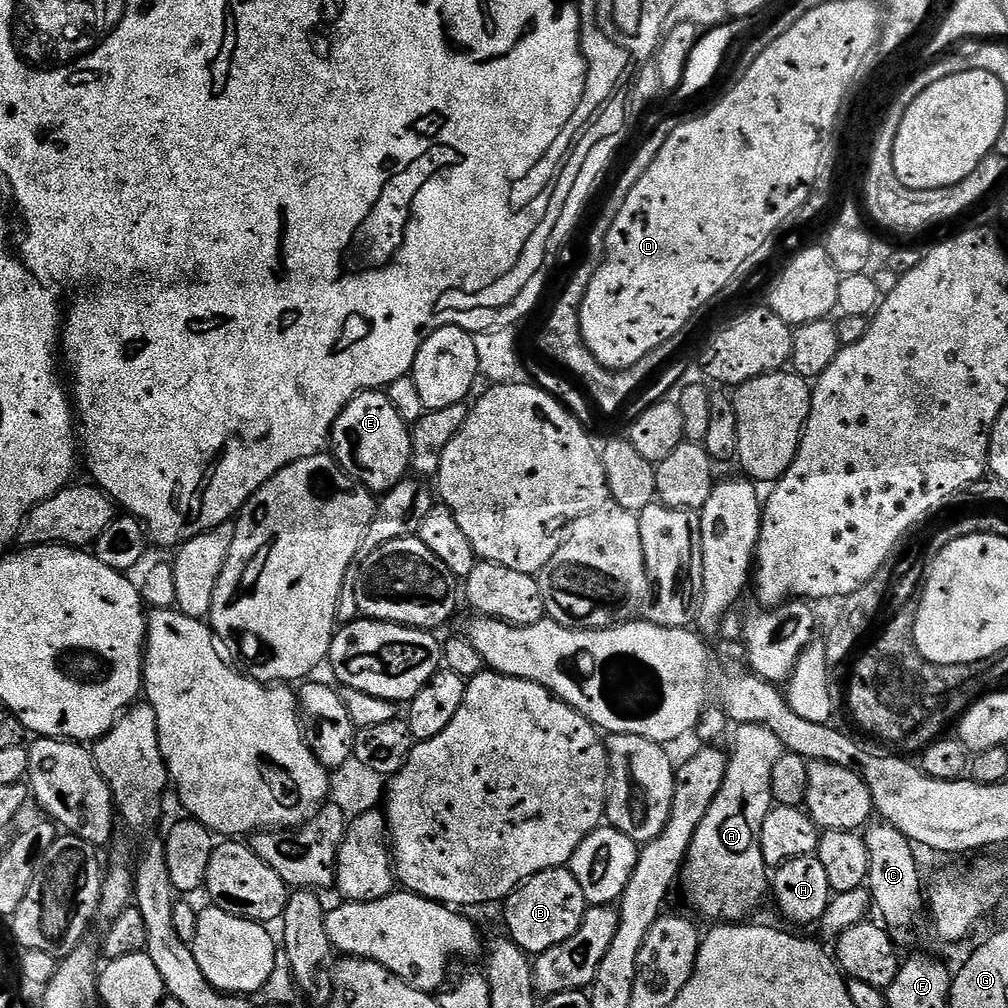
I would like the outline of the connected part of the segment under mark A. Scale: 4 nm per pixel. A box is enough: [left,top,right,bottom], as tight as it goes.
[682,724,785,922]

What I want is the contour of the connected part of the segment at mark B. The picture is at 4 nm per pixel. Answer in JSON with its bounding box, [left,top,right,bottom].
[503,867,586,954]

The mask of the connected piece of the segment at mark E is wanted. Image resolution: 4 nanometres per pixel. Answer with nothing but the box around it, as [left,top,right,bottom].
[330,391,412,494]

